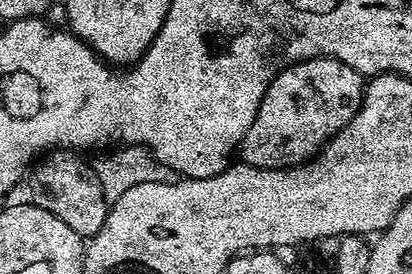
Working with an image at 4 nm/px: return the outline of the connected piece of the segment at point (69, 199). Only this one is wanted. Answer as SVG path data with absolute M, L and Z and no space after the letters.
M58 149L47 154L29 172L28 184L33 202L39 207L48 209L52 217L60 217L64 225L68 225L83 237L89 237L100 233L100 229L106 220L108 201L104 197L104 189L100 189L100 177L96 177L93 166L85 163L83 156L71 153L66 149Z

